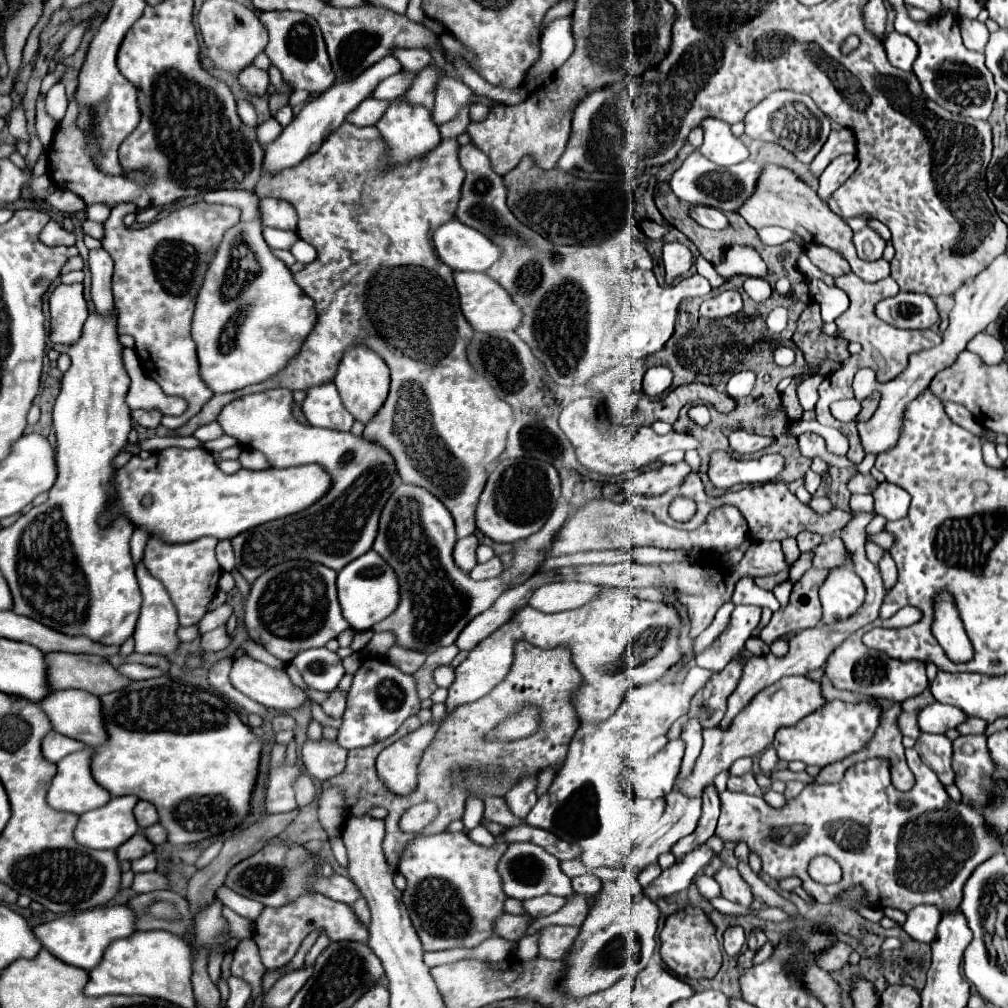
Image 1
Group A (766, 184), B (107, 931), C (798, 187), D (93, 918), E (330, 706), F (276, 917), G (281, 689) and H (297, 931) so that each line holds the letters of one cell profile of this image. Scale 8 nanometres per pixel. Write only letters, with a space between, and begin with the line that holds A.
A C
B D
E
F H
G

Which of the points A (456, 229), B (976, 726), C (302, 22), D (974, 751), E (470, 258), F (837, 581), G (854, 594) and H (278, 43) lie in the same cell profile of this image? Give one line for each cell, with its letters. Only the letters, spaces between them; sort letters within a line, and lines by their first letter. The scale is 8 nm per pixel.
A E
B
C H
D
F G

